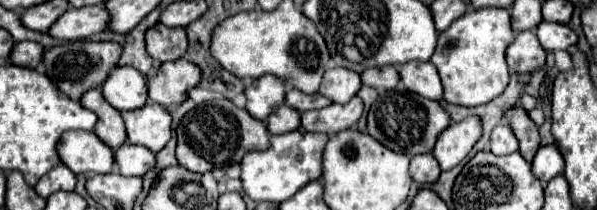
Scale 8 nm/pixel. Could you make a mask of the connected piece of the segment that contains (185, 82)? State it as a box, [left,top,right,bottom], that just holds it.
[147,59,201,107]

